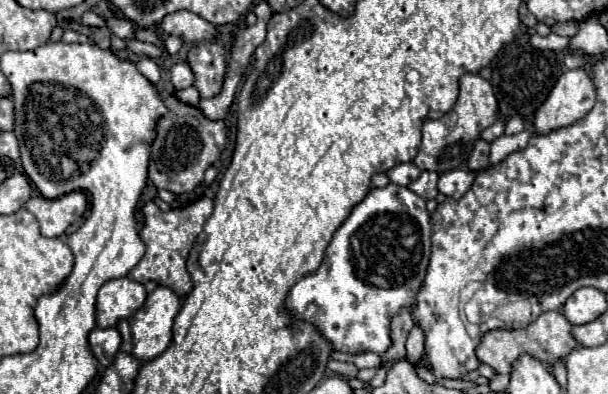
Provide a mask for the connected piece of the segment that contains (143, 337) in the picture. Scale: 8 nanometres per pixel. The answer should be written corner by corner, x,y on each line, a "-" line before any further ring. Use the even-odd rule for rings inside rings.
157,287
153,293
147,295
145,305
131,319
127,317
125,321
117,323
115,329
121,333
121,339
123,339
121,351
129,351
129,355
135,355
139,361
149,361
161,355
171,343
171,327
173,327
173,319
177,317
179,309
181,309
179,297
169,287
-
125,331
129,331
129,337
131,337
129,349
125,349

